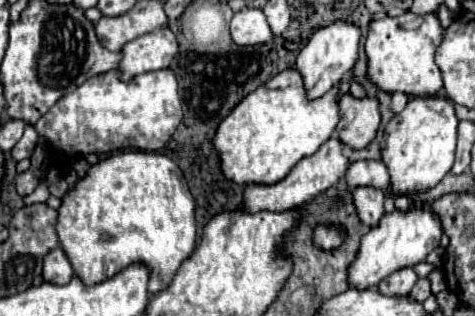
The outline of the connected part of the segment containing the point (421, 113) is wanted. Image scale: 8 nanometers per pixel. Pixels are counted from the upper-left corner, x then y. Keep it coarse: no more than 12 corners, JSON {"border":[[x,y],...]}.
{"border":[[416,96],[384,132],[394,196],[436,186],[454,166],[458,116]]}

